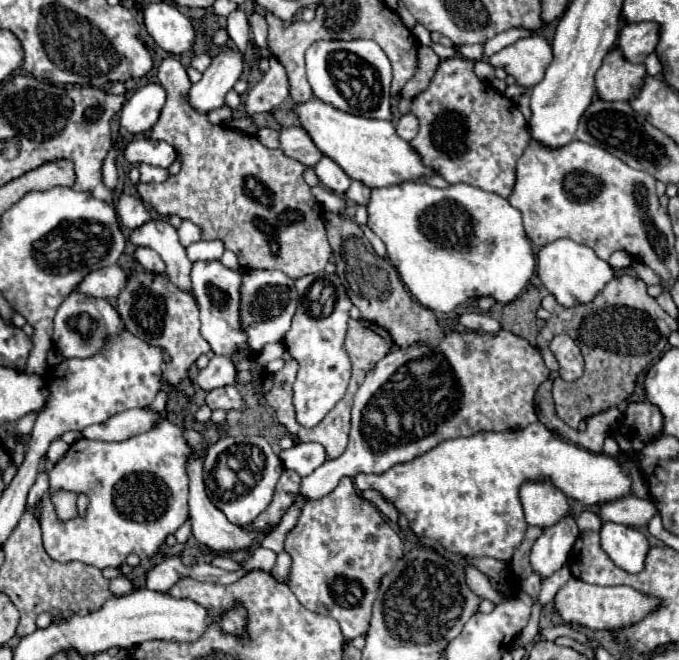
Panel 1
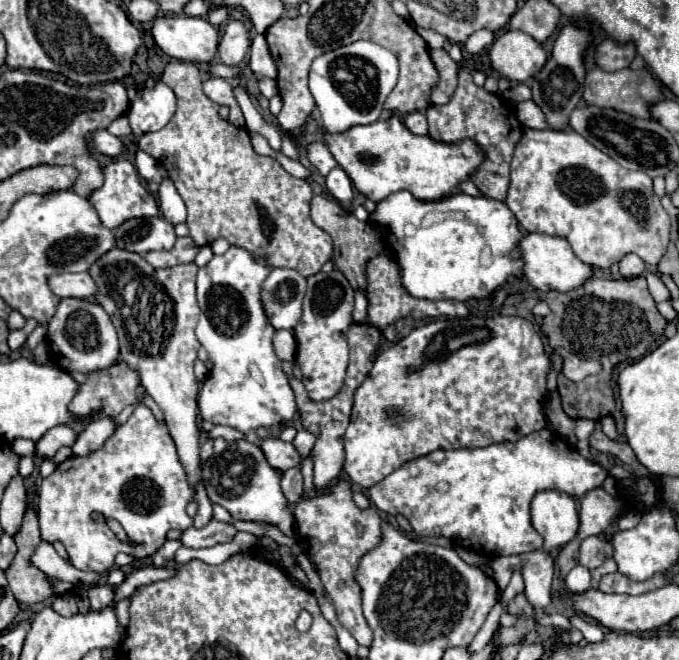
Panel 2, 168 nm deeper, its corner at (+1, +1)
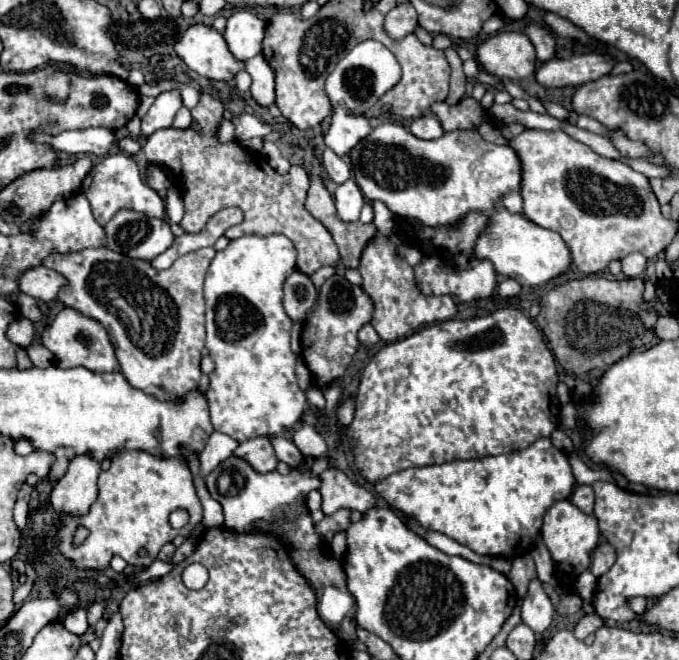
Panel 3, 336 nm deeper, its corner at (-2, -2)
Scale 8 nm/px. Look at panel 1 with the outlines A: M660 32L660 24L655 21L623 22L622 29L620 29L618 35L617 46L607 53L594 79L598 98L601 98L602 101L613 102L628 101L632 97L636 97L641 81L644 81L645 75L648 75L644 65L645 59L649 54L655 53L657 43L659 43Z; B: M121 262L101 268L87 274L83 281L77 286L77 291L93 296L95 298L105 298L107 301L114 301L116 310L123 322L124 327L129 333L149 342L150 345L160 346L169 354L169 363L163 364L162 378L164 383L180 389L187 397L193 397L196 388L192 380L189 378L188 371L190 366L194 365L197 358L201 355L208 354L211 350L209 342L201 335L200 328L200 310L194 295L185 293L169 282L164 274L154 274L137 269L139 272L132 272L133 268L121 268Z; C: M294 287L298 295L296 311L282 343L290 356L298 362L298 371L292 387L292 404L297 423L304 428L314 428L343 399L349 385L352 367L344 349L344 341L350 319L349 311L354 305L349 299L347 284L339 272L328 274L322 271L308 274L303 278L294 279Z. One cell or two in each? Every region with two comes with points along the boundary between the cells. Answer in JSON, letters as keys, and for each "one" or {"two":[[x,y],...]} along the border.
{"A":{"two":[[617,46],[627,60],[634,63],[643,63]]},"B":{"two":[[128,268],[128,279],[114,300]]},"C":"one"}

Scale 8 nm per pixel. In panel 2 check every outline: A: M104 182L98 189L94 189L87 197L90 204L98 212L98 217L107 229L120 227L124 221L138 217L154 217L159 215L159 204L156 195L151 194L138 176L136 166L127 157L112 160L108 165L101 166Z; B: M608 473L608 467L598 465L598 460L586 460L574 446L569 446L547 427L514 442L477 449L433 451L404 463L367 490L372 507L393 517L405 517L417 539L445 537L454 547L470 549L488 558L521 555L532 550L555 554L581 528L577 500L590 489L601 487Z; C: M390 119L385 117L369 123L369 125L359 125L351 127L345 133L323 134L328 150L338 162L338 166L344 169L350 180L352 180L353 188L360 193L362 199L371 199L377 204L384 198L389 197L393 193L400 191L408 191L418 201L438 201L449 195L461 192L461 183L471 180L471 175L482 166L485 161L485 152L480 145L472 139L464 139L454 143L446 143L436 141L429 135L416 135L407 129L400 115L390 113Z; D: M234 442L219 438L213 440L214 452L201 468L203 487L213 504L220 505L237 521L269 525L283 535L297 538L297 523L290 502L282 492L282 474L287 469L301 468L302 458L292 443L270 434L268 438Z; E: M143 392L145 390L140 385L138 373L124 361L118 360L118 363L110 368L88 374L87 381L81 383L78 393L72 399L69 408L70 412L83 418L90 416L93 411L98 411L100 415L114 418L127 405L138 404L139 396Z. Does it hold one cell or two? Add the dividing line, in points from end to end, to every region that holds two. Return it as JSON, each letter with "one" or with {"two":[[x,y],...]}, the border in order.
{"A":"one","B":{"two":[[577,499],[552,489],[540,490],[531,499],[530,522],[542,539],[541,549]]},"C":"one","D":{"two":[[256,441],[255,443],[265,460],[273,468],[282,472]]},"E":"one"}

